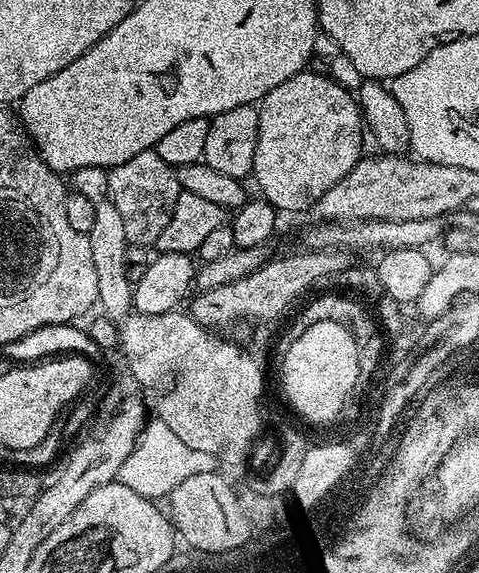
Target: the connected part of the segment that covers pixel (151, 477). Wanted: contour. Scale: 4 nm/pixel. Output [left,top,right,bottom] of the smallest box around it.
[116,419,220,499]

